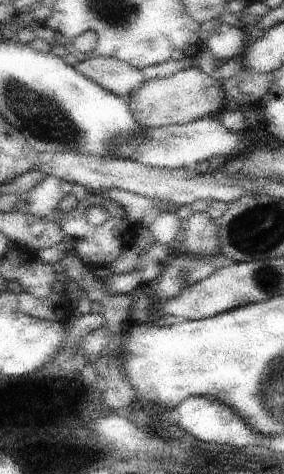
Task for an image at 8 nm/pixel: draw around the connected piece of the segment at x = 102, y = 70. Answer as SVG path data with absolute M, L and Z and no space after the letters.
M92 56L80 60L75 67L86 78L125 101L129 99L131 92L145 82L142 69L116 57Z

